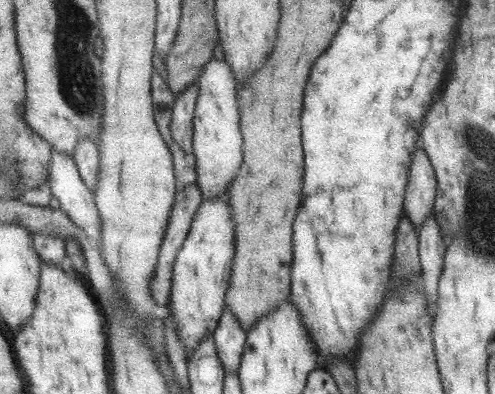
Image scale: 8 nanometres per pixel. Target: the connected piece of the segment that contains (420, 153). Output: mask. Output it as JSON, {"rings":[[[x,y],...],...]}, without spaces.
{"rings":[[[419,142],[413,154],[403,208],[403,214],[410,219],[414,227],[420,229],[426,217],[435,212],[436,195],[435,170]]]}

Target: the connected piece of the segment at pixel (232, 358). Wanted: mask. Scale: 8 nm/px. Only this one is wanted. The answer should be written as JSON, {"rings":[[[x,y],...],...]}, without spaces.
{"rings":[[[227,308],[223,310],[218,326],[213,332],[213,339],[225,372],[238,372],[247,333]]]}

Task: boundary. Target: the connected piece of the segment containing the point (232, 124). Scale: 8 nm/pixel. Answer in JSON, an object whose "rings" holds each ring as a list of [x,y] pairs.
{"rings":[[[213,58],[203,68],[199,78],[193,122],[193,154],[196,157],[196,183],[201,190],[203,200],[214,198],[232,184],[243,163],[243,134],[237,101],[236,76],[226,60]]]}

